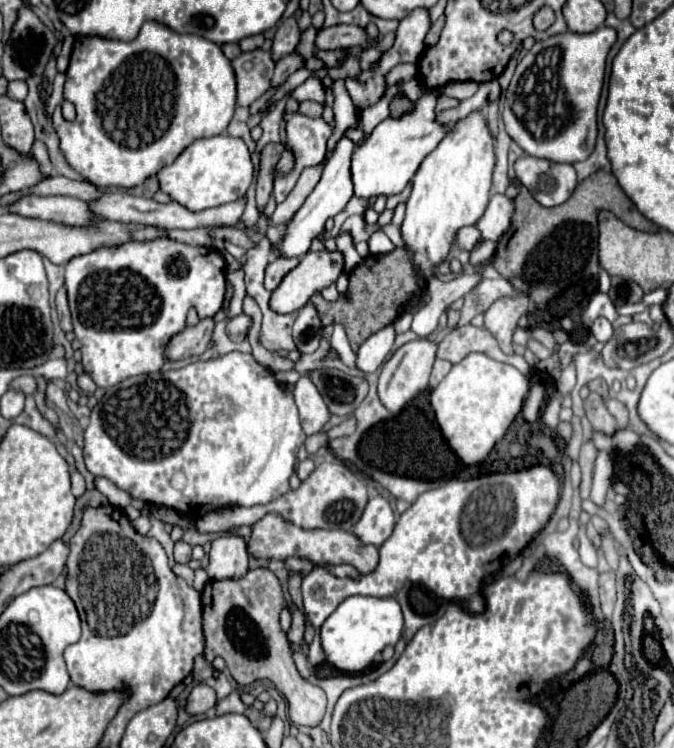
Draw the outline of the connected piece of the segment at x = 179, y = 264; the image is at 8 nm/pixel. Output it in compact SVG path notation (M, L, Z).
M131 240L119 248L97 248L95 252L75 256L65 264L65 288L69 296L75 336L81 342L83 366L97 386L111 388L125 378L159 372L163 366L163 348L171 336L185 328L189 308L197 308L201 318L215 316L223 306L225 294L225 260L215 248L199 248L163 240Z

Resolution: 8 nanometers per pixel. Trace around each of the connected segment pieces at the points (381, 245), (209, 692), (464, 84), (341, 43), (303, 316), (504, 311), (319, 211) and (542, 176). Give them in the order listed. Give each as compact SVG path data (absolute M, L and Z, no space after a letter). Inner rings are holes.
M381 230L369 238L369 252L371 254L387 254L387 252L391 252L391 248L395 248L395 246Z
M199 684L191 690L191 696L187 698L187 704L185 704L185 712L189 714L203 714L207 712L209 708L215 706L215 690L205 686L205 684Z
M458 81L448 83L442 88L441 94L459 101L469 98L475 94L479 88L479 83L474 81Z
M353 24L321 28L317 32L317 40L315 40L315 46L319 50L335 50L335 48L351 48L351 46L371 48L375 44L377 44L377 40L369 38L361 26L353 26Z
M305 304L299 310L299 316L293 324L293 340L297 350L303 354L313 354L319 348L321 330L323 330L323 324L317 316L317 310L313 308L313 304Z
M515 292L513 296L505 296L495 300L491 308L485 312L485 328L499 340L501 350L505 354L513 354L511 334L523 314L527 314L529 308L529 296L523 296L523 292Z
M343 136L337 146L335 152L331 154L331 158L327 160L321 180L317 182L317 186L313 188L313 192L305 198L303 206L293 214L293 218L287 224L285 234L281 236L279 242L273 244L273 250L283 256L283 258L291 258L291 256L303 256L309 252L311 242L315 238L319 238L325 232L325 222L329 216L335 216L339 212L345 210L345 206L349 204L349 200L353 198L353 184L351 184L351 152L355 150L355 142L347 136Z
M521 156L515 162L515 176L547 208L563 204L577 186L573 164L559 164L535 156Z

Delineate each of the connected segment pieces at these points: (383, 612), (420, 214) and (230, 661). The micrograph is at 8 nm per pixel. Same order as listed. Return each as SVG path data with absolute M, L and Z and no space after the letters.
M349 596L321 626L321 642L326 662L343 672L363 672L375 662L385 646L395 646L403 632L401 606L393 596Z
M473 112L465 120L459 120L439 146L421 162L407 200L401 238L411 252L411 260L415 260L415 268L419 268L419 274L425 280L431 280L435 266L449 256L455 244L455 232L463 226L477 224L483 216L491 198L493 164L493 138L481 112Z
M253 568L243 578L223 578L207 582L203 592L203 634L205 634L205 658L213 662L215 656L221 656L227 664L227 670L239 684L251 684L253 680L271 680L277 690L289 702L289 718L297 726L315 726L325 714L325 692L319 686L307 682L291 658L291 648L285 632L279 626L279 612L285 608L285 598L277 576L269 568Z

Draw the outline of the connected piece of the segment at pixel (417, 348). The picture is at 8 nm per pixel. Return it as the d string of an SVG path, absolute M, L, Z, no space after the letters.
M417 338L417 340L411 340L407 344L403 344L383 364L381 374L379 374L379 398L381 398L381 402L383 402L383 406L387 410L397 414L411 398L415 398L421 390L427 388L431 366L433 366L433 360L435 360L435 352L437 352L437 344L435 342L431 342L427 338Z

